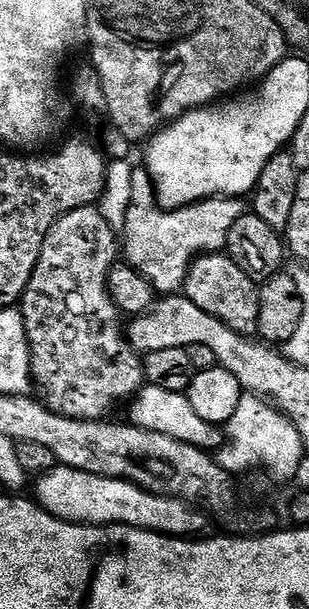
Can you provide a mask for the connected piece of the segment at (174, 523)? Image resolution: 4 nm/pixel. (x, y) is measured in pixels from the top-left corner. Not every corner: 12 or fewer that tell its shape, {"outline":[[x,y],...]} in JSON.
{"outline":[[56,465],[34,498],[93,527],[195,537],[198,506]]}

